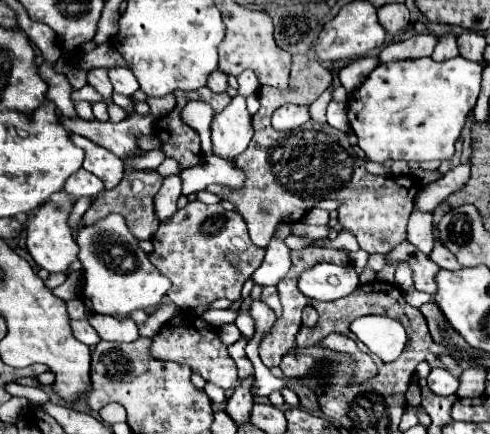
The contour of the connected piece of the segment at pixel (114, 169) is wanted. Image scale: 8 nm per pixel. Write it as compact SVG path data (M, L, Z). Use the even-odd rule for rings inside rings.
M71 135L71 141L85 151L83 169L87 169L89 173L95 173L95 177L103 181L107 191L119 185L125 173L125 165L121 157L115 157L111 151L103 149L101 145L95 145L89 139L83 139L81 135Z

